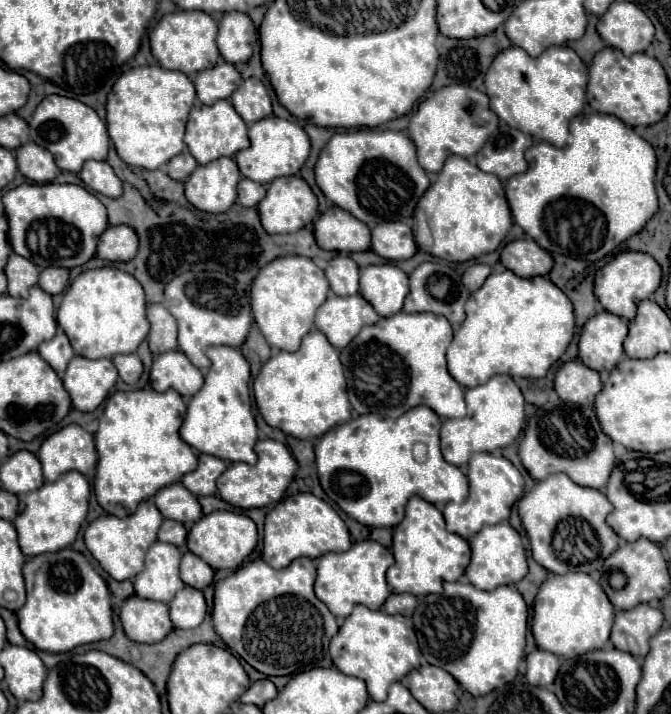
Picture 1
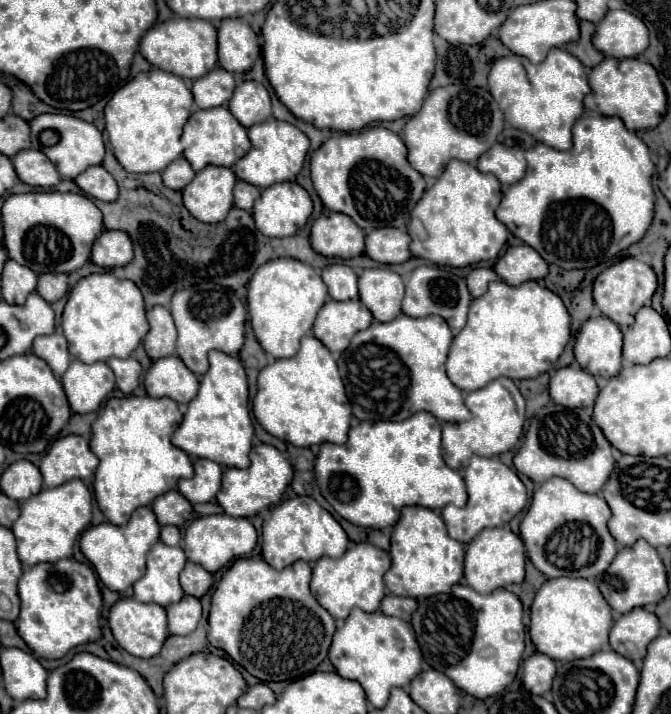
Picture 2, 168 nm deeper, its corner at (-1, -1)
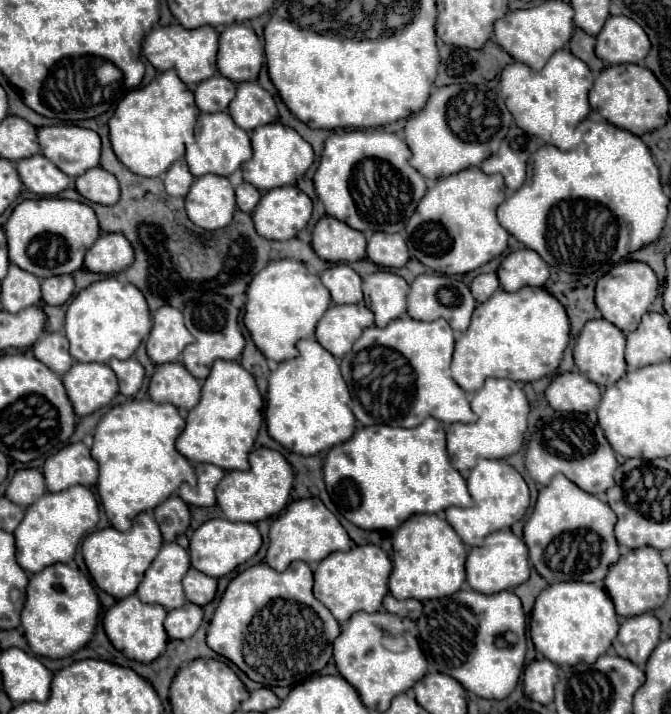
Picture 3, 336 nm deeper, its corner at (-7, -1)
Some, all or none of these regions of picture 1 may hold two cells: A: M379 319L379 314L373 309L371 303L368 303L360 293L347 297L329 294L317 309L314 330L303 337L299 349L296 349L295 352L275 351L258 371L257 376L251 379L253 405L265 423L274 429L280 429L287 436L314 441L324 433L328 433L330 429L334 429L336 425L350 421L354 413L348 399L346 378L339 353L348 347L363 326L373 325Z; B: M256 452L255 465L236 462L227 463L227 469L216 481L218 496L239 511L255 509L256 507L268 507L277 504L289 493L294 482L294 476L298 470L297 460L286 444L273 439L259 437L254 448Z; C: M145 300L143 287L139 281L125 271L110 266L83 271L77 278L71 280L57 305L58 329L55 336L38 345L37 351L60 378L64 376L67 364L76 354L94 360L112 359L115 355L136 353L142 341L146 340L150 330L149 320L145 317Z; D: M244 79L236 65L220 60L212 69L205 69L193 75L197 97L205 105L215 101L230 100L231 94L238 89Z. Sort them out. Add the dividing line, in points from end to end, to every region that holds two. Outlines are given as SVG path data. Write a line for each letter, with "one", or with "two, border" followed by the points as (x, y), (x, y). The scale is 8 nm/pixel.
A: two, border (314, 328), (326, 338), (338, 353)
B: one
C: two, border (58, 328), (66, 335), (70, 347), (75, 354)
D: one

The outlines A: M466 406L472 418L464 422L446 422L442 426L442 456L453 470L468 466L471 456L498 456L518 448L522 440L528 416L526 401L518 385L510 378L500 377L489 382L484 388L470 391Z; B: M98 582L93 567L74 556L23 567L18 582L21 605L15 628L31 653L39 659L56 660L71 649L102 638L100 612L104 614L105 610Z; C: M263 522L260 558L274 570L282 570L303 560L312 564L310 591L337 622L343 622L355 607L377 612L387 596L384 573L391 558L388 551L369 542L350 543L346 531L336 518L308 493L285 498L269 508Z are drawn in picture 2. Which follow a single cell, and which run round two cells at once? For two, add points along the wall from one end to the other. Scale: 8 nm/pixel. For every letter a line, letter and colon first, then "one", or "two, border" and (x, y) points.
A: one
B: one
C: two, border (350, 543), (338, 557), (324, 555), (312, 564)

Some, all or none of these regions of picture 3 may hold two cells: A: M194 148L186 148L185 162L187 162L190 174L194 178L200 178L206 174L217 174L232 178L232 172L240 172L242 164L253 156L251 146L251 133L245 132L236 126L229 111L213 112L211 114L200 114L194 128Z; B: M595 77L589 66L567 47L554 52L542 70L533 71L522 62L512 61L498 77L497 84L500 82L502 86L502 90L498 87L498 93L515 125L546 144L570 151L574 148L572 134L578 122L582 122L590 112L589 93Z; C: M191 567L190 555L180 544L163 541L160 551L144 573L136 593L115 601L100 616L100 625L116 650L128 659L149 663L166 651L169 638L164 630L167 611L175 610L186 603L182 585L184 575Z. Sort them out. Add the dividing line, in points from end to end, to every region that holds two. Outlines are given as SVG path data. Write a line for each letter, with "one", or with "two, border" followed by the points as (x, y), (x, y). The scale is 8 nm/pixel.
A: one
B: one
C: two, border (135, 595), (144, 602), (158, 603), (167, 610)

